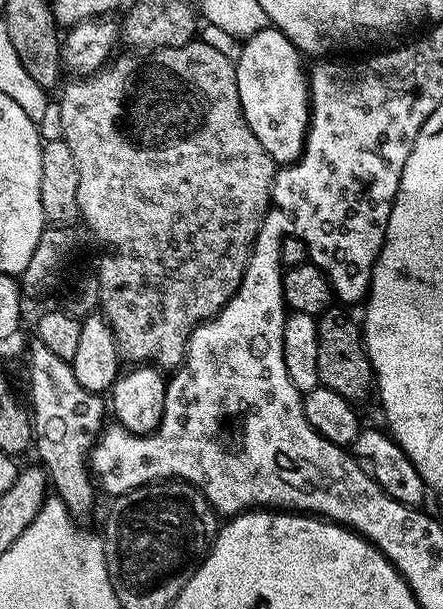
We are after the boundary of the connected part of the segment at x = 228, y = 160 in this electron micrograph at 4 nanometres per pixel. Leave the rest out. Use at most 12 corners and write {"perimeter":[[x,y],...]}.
{"perimeter":[[111,58],[58,103],[98,307],[177,369],[276,164],[236,63]]}

